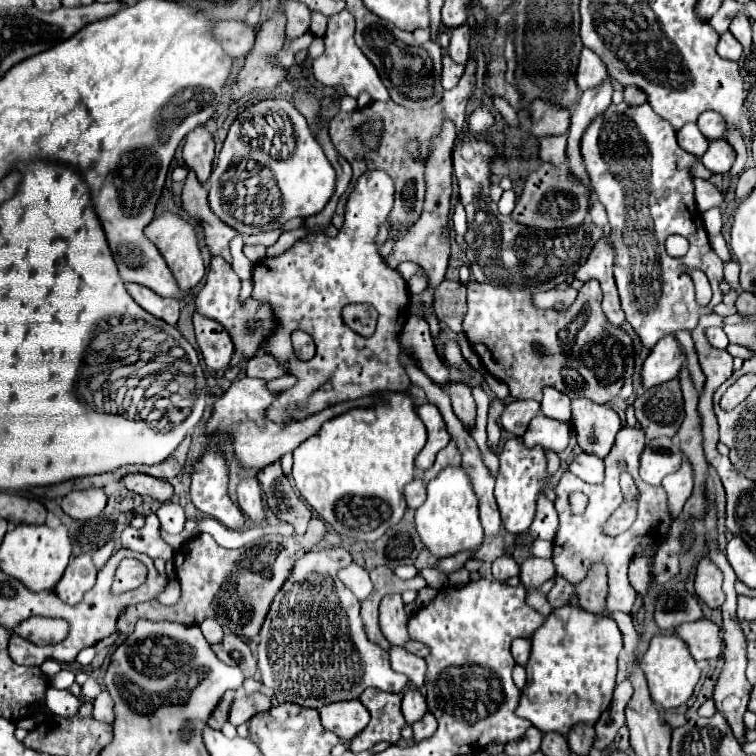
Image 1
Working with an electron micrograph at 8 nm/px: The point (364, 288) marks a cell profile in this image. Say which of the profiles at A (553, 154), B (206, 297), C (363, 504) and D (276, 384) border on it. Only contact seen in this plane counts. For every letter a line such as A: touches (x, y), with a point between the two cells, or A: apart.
A: apart
B: touches (273, 318)
C: touches (391, 391)
D: touches (292, 385)

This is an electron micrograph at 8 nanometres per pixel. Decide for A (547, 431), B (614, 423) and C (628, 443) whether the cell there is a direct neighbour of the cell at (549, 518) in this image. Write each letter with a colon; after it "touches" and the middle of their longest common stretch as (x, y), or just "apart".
A: apart
B: apart
C: touches (557, 521)

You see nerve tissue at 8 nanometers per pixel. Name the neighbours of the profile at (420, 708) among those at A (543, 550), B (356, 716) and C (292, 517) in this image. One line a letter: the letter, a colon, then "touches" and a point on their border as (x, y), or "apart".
A: apart
B: apart
C: apart

